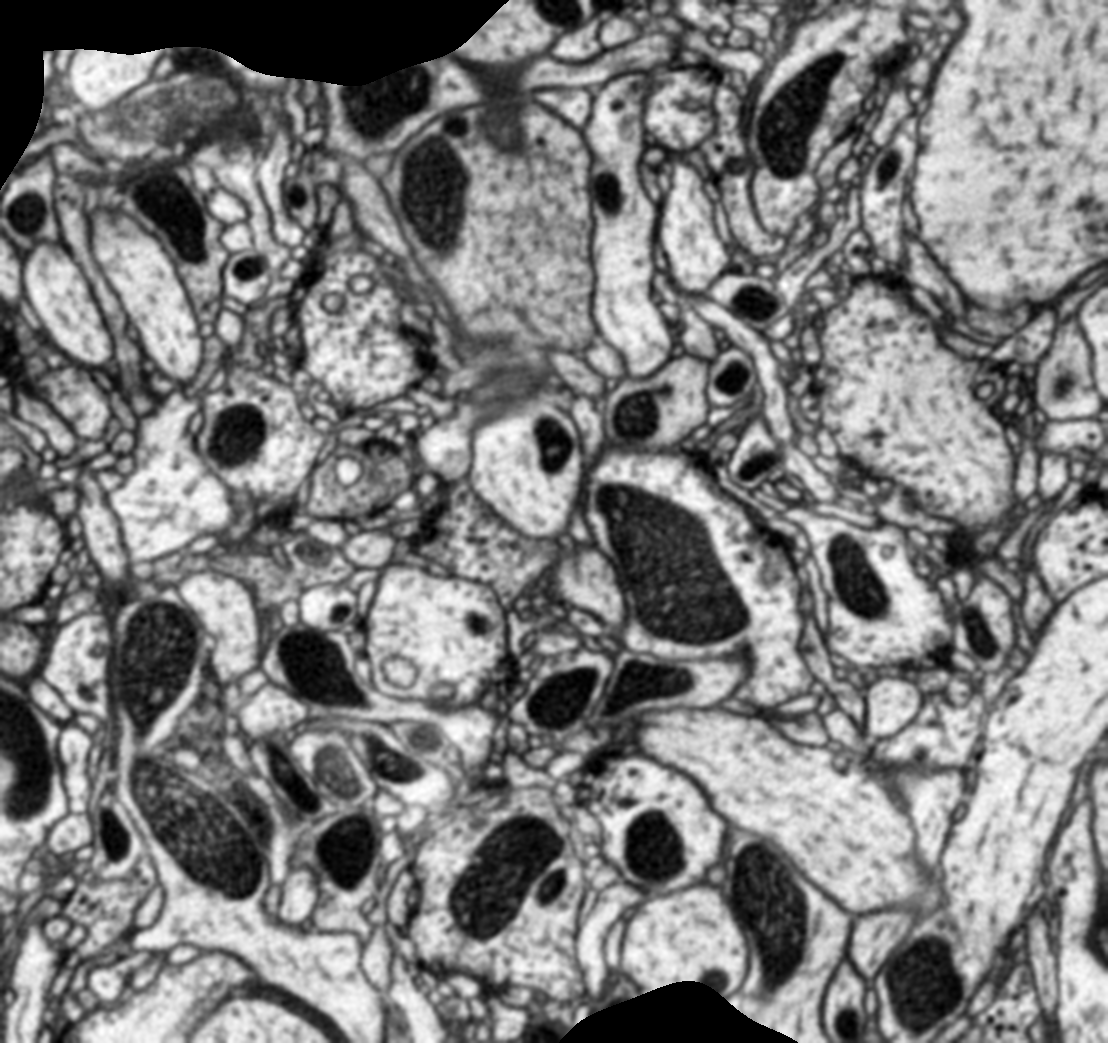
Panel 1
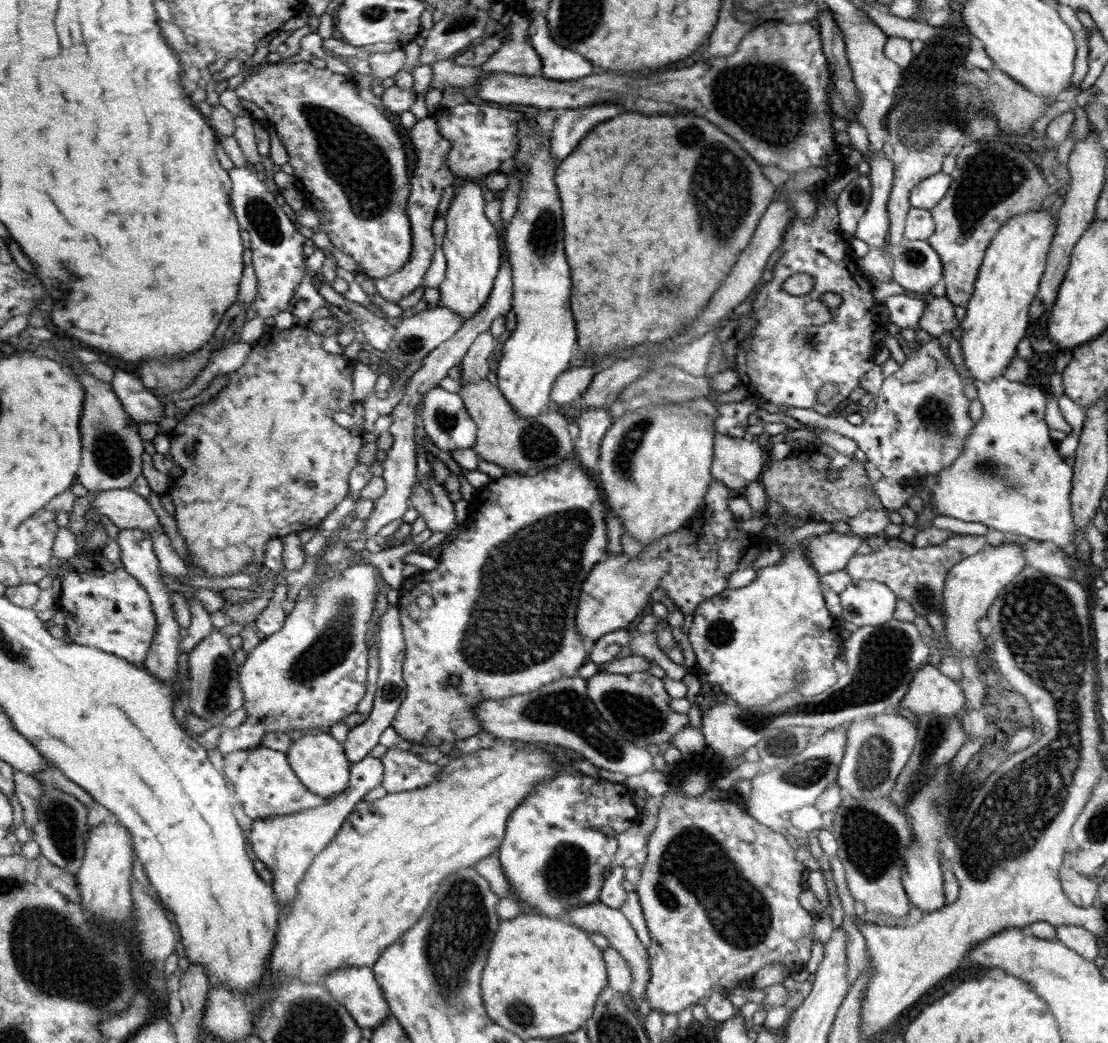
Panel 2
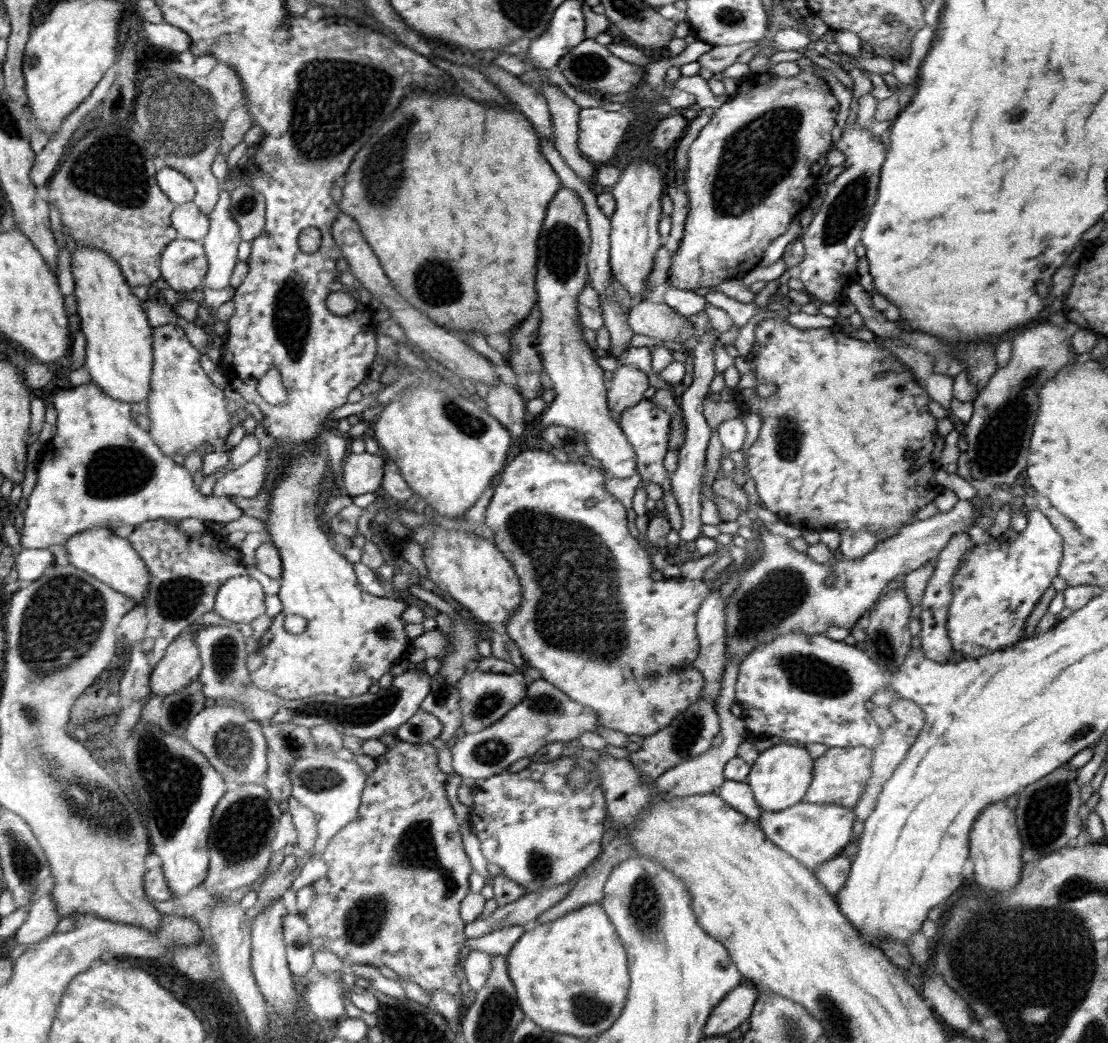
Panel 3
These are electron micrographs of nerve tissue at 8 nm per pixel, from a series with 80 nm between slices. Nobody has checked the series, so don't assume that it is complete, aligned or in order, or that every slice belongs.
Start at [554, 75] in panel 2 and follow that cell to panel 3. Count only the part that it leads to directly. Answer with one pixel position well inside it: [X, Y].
[566, 29]

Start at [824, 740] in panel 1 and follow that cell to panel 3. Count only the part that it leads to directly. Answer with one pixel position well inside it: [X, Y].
[702, 776]

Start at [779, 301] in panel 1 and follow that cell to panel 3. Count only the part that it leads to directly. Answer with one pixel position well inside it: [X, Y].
[651, 319]

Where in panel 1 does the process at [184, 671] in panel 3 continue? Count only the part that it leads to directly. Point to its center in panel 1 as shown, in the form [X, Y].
[271, 709]

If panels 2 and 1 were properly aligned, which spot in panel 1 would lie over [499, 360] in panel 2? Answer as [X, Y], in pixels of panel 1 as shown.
[668, 328]

